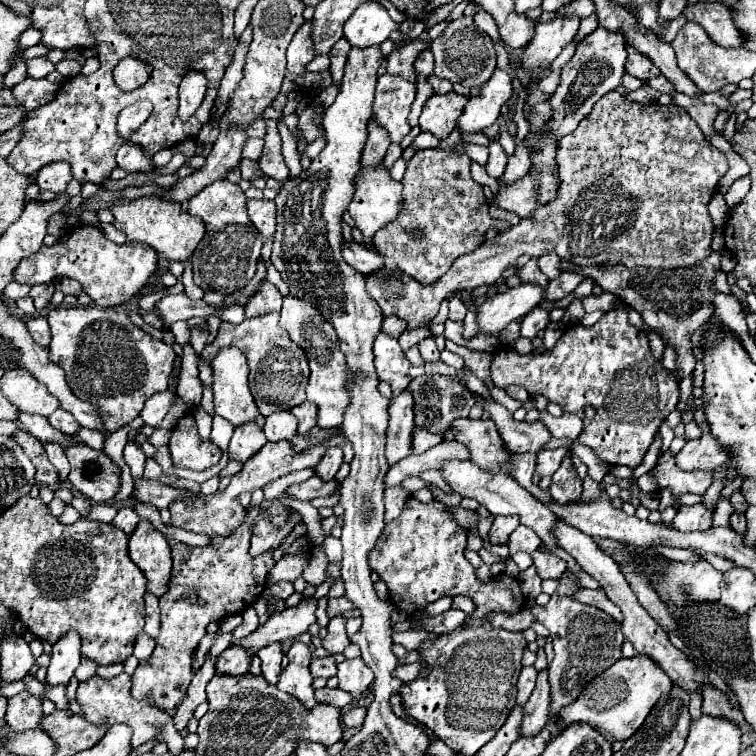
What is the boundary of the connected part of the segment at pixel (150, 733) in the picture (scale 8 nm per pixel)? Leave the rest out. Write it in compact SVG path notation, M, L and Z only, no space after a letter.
M122 673L122 675L114 677L114 679L108 679L108 681L94 675L88 681L80 683L80 687L78 687L78 703L84 709L84 717L94 725L112 727L114 723L124 723L124 725L132 727L132 731L134 731L134 735L130 739L132 749L140 747L142 743L146 743L150 739L160 737L158 741L168 745L168 753L180 755L182 749L184 749L184 741L182 741L180 733L176 731L176 727L172 725L172 717L164 709L156 709L154 705L150 705L146 701L136 701L130 695L130 685L132 685L132 681L130 681L130 677L126 673Z

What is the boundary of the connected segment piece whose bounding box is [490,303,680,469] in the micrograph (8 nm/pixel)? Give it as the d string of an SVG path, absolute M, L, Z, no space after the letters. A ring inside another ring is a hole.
M622 303L600 317L598 323L592 327L568 327L564 335L558 339L554 349L544 351L540 355L520 355L513 346L502 349L494 355L492 365L492 379L498 387L520 385L524 387L530 397L544 395L550 403L558 403L566 413L574 413L584 421L584 431L578 437L582 445L588 445L598 459L608 465L626 465L630 469L638 467L652 443L660 423L674 411L680 399L680 387L676 377L658 361L648 345L648 337L644 331L638 331L628 323L628 307ZM592 405L596 409L594 419L586 419L584 407Z

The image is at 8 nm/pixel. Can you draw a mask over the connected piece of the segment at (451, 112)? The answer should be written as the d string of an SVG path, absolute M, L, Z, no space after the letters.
M446 93L446 95L432 95L420 115L420 131L432 133L438 139L448 137L456 129L456 121L466 105L466 97L458 93Z

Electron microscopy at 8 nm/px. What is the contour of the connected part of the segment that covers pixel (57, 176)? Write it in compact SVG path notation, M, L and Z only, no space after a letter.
M54 161L50 165L44 165L38 173L36 173L36 185L40 187L40 191L54 191L54 193L64 193L68 181L72 179L72 171L70 165L66 165L64 161Z

